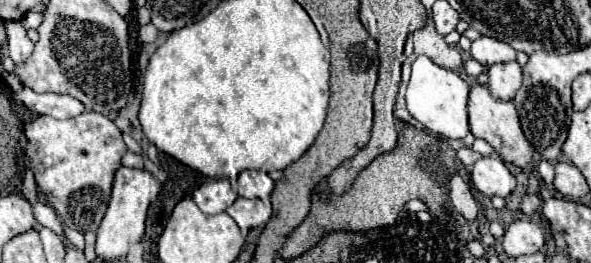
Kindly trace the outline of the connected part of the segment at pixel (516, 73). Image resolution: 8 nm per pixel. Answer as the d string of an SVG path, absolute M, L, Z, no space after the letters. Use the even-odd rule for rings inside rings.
M516 61L500 63L488 69L488 77L490 77L488 89L494 95L494 99L512 101L522 83L522 69Z

